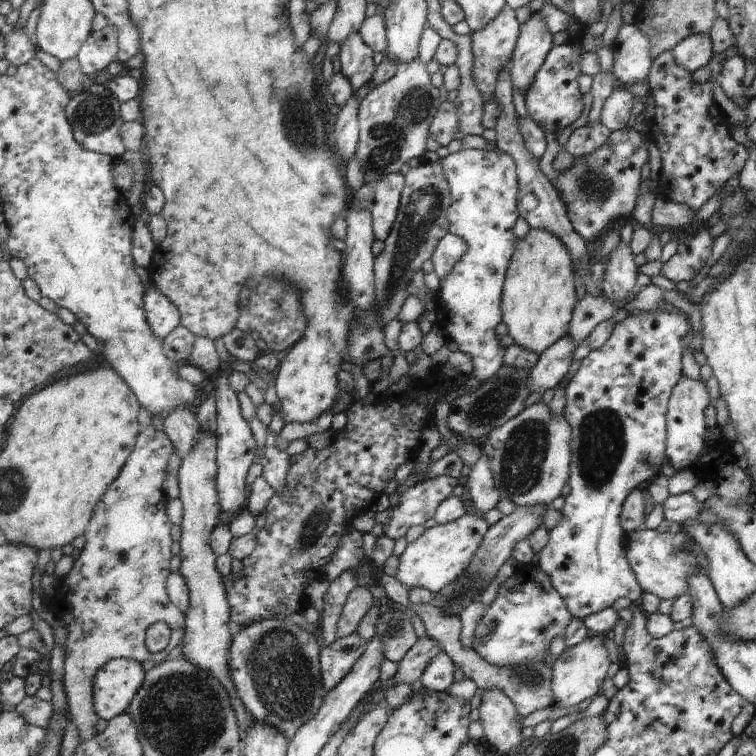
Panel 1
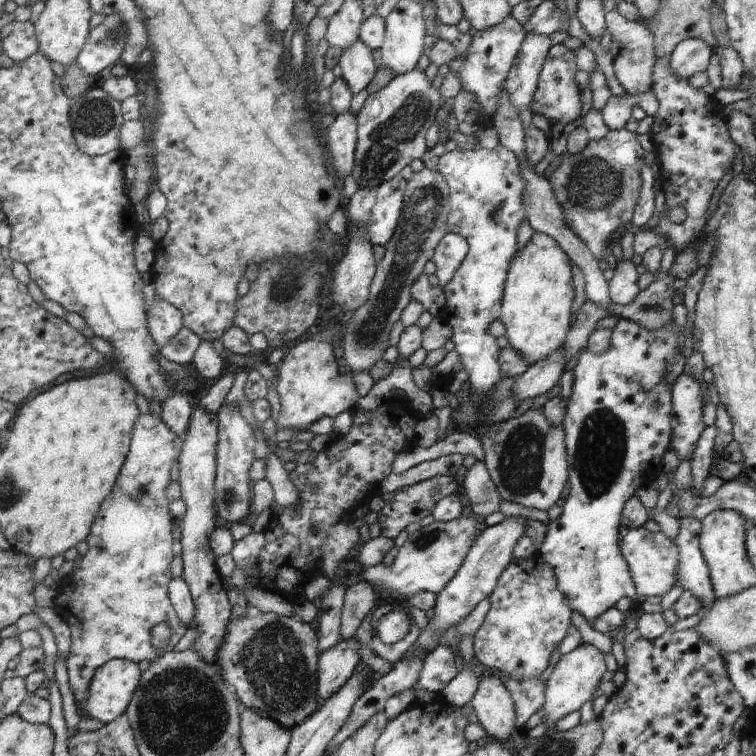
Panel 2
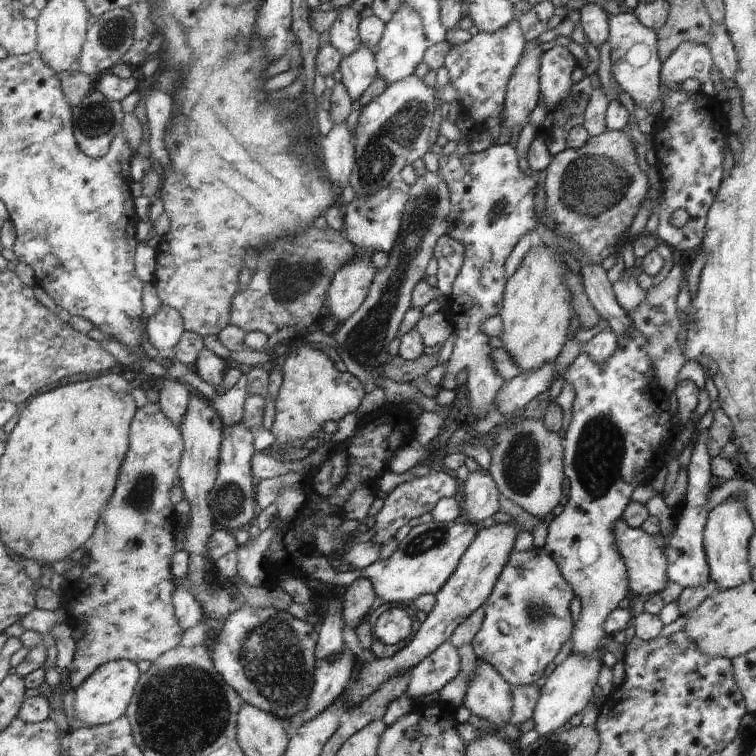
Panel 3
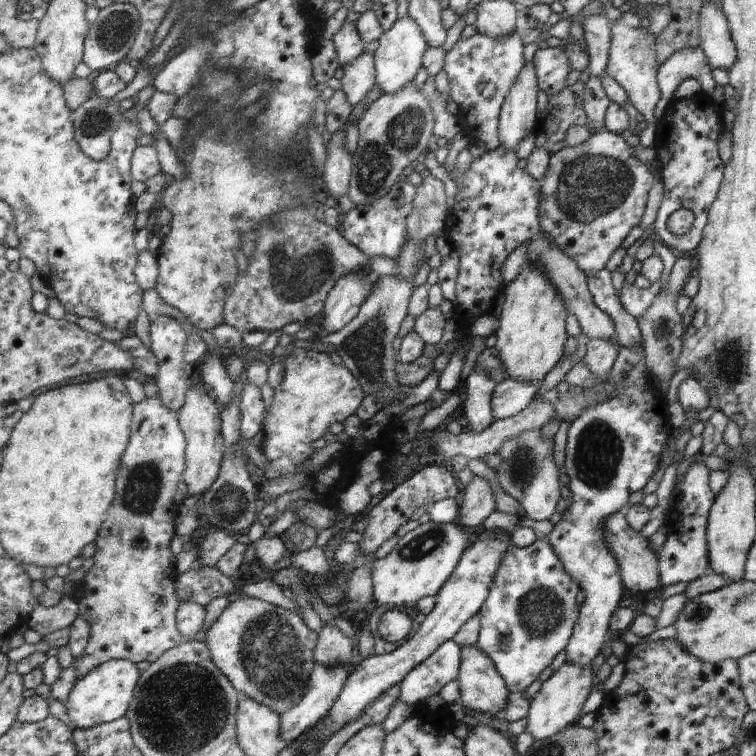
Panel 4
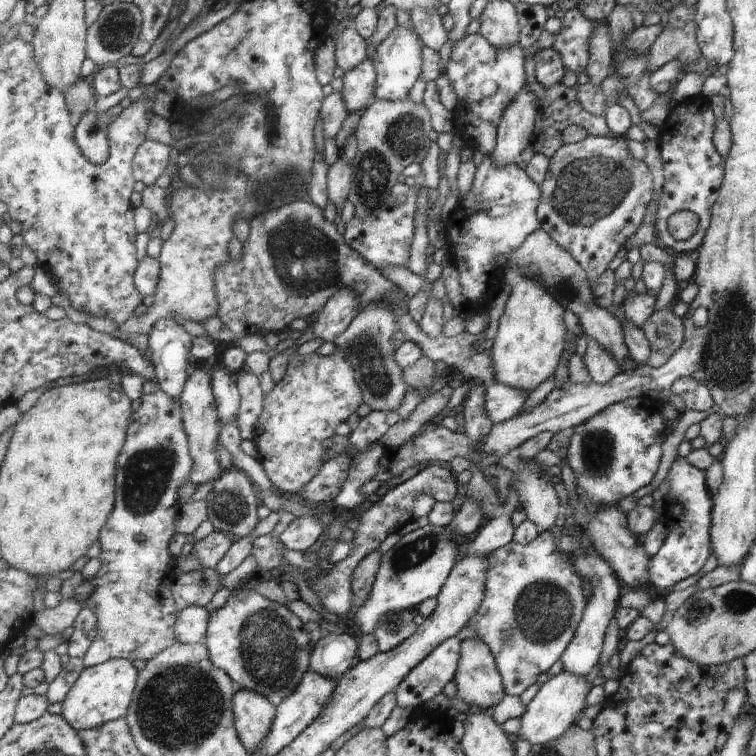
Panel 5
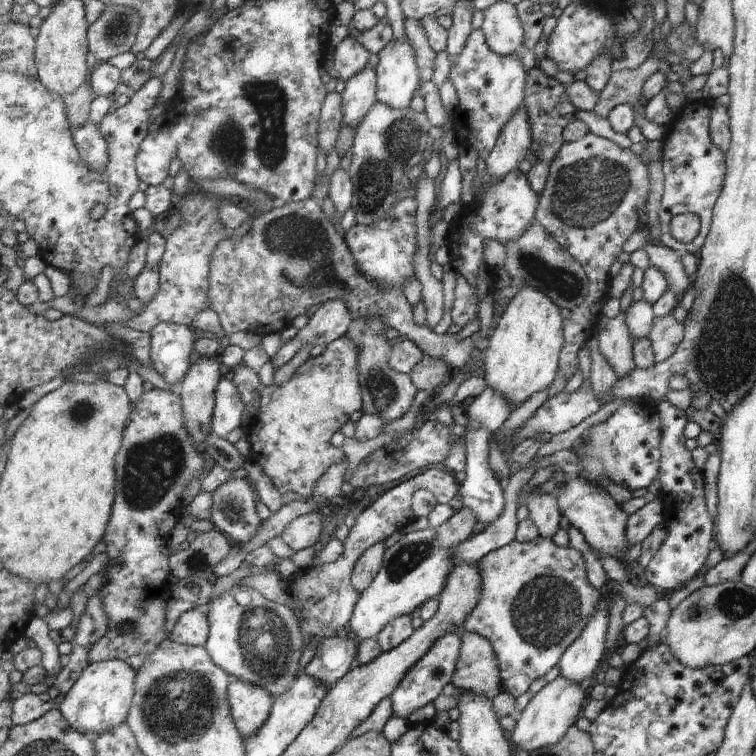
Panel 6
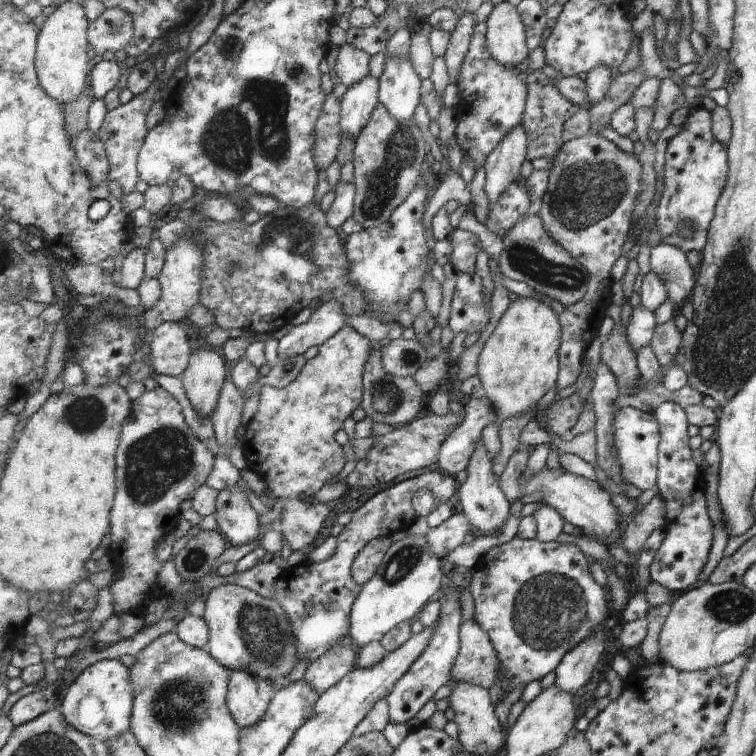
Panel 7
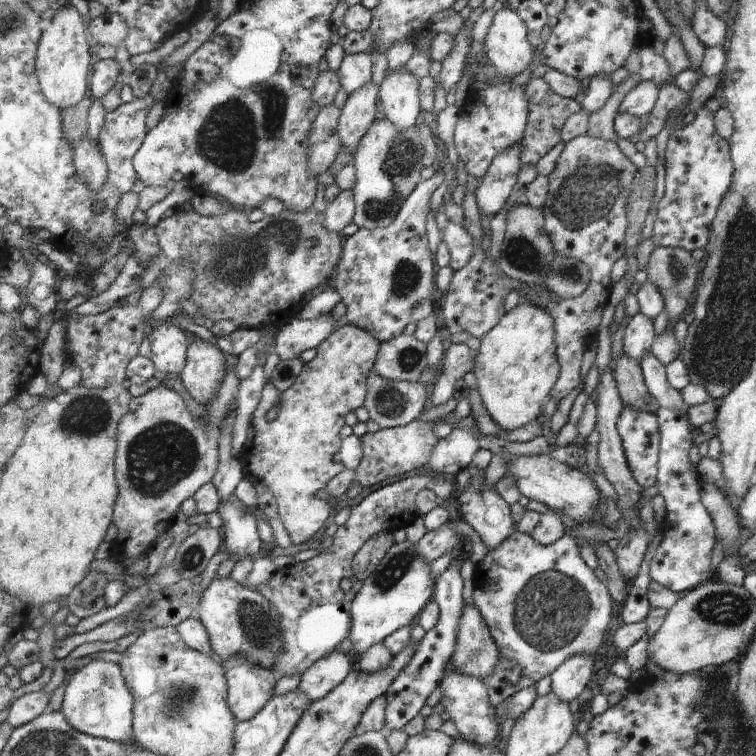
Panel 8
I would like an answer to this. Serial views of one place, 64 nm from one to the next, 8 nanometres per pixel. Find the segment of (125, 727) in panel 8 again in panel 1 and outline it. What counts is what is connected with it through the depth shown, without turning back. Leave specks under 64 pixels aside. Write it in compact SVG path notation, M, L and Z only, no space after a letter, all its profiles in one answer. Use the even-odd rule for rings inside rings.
M123 658L103 666L94 681L95 710L101 719L109 722L130 709L138 690L146 682L141 663Z

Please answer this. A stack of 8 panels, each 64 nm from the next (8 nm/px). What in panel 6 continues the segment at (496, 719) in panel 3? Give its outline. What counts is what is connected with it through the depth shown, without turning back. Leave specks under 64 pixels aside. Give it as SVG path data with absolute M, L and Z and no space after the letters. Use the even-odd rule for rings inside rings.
M464 630L459 662L452 678L459 692L482 695L493 702L504 692L498 654L479 633Z

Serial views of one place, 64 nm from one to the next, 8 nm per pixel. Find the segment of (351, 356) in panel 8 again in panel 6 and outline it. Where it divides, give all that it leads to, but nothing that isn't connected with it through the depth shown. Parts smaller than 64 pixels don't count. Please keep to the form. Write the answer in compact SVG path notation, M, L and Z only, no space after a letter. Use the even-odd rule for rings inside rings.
M343 336L330 342L321 355L309 357L309 360L306 360L283 385L272 384L263 388L255 421L247 428L246 438L251 443L249 458L261 466L280 494L290 490L304 497L310 496L313 492L311 488L317 478L331 464L337 464L339 460L345 458L339 446L331 446L331 438L343 428L343 424L351 420L355 413L364 408L358 356L358 346ZM311 512L301 515L296 521L293 521L281 538L293 550L301 552L301 550L317 544L321 530L323 530L323 522L321 522L320 512Z

